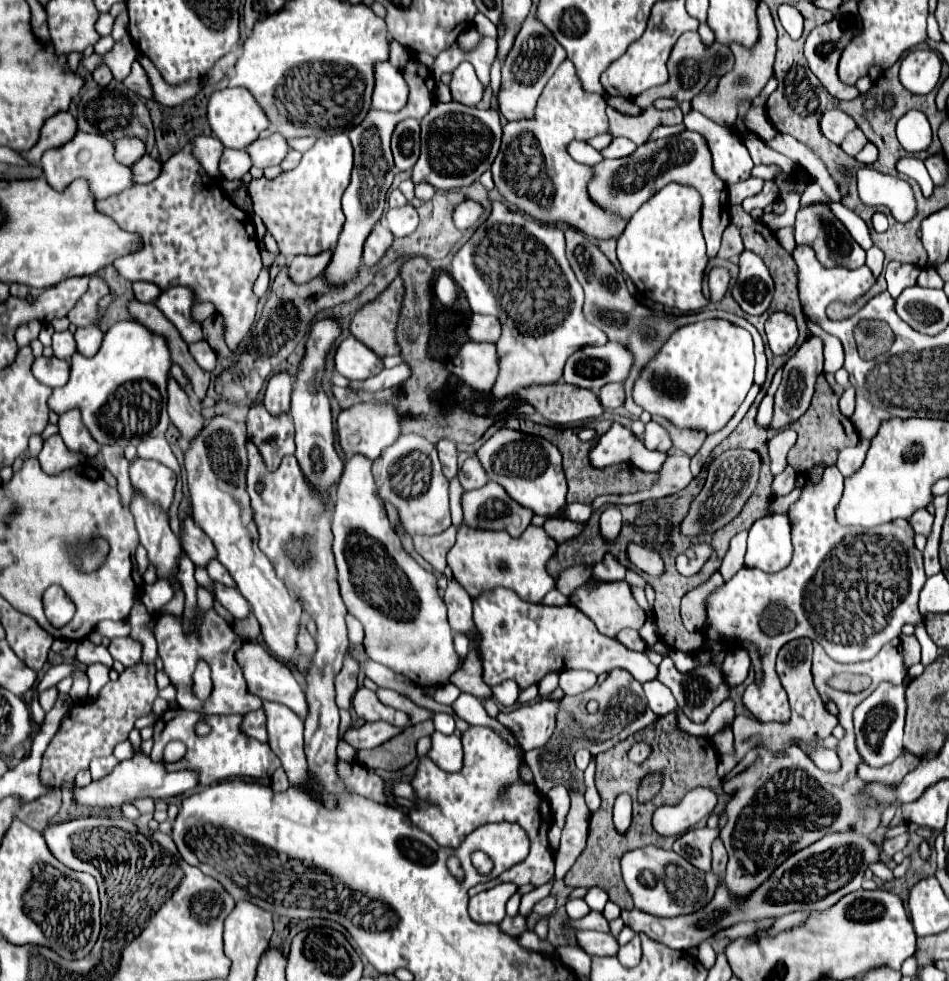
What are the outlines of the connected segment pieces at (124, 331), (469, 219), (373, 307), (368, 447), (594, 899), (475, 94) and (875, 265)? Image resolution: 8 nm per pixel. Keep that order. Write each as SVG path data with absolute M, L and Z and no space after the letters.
M121 321L115 323L103 339L101 349L93 357L85 357L75 353L71 357L71 377L67 385L53 389L51 399L47 401L49 409L57 415L63 415L69 409L79 409L83 425L91 433L91 437L99 445L139 445L149 437L159 437L167 431L169 415L167 415L167 375L171 369L169 349L163 337L153 335L147 327L137 321Z
M465 199L463 203L459 203L453 211L453 223L455 227L459 227L461 231L475 225L479 221L479 217L483 215L483 207L471 199Z
M395 277L375 301L369 301L351 317L349 331L353 337L379 357L399 355L399 347L395 343L395 323L401 313L401 301L403 281Z
M359 403L339 413L337 417L337 437L343 453L349 455L365 455L367 459L377 459L379 453L389 447L399 437L399 417L393 405L377 405L377 403Z
M589 887L587 895L583 897L585 903L593 909L593 911L603 911L605 903L607 903L607 893L601 887Z
M461 63L457 69L453 69L449 87L451 87L453 99L463 105L475 107L483 97L483 85L479 83L471 63Z
M871 247L871 249L867 251L867 261L865 261L865 265L871 269L871 273L873 273L875 277L879 277L879 273L881 273L881 269L883 269L883 251L877 249L877 247Z

